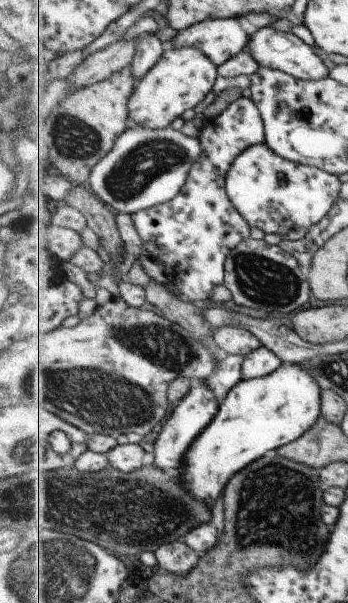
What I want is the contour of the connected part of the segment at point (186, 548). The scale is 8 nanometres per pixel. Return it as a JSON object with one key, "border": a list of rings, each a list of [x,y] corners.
{"border":[[[184,539],[170,542],[160,546],[155,554],[159,561],[159,567],[166,569],[171,574],[188,573],[196,567],[198,554]]]}

